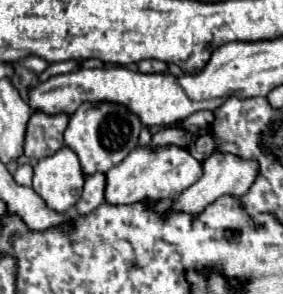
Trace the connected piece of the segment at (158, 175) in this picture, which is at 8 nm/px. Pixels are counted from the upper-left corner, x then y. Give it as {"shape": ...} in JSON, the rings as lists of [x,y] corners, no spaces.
{"shape":[[[150,147],[132,151],[124,163],[112,167],[106,173],[106,203],[128,205],[128,203],[164,203],[164,199],[174,199],[178,193],[196,183],[202,175],[202,163],[196,161],[186,149],[180,147],[162,147],[150,151]]]}

